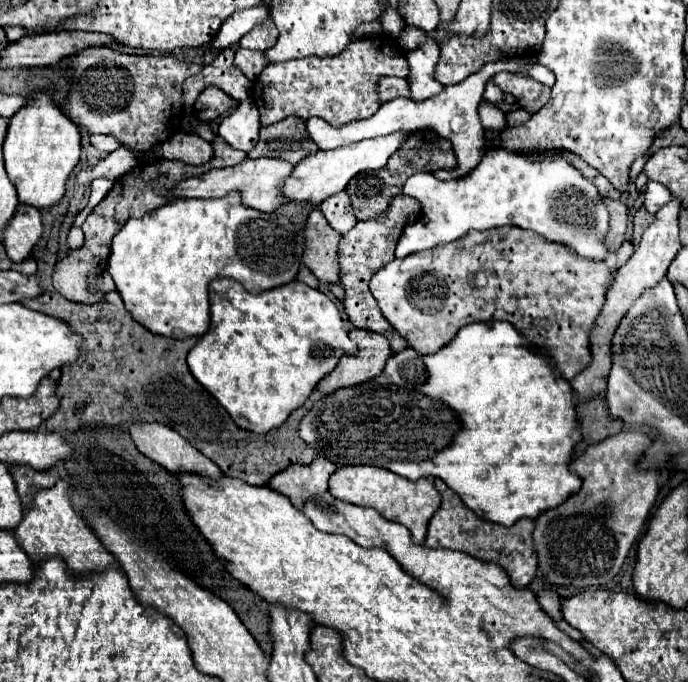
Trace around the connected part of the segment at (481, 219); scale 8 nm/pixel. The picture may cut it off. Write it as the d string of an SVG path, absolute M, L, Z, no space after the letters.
M504 148L488 150L480 164L458 180L440 182L428 172L418 172L406 180L402 192L420 200L422 214L412 226L404 228L396 246L396 258L430 250L440 242L458 240L468 230L490 230L508 224L534 230L550 242L568 244L580 256L592 260L604 260L608 254L602 244L608 232L604 200L596 186L582 178L564 158L534 162Z

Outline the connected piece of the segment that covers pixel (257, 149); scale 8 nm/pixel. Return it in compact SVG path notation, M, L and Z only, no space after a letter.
M288 116L276 124L262 126L260 140L252 148L252 152L248 152L248 156L250 158L272 156L298 164L298 160L302 160L310 152L316 152L316 146L308 138L306 122L296 116Z

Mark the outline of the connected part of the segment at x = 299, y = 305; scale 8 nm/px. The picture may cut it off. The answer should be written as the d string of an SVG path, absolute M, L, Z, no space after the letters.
M216 278L210 282L210 316L210 330L190 350L188 368L226 408L236 426L250 432L260 434L282 426L288 414L308 400L314 386L336 368L342 356L356 354L356 344L348 338L336 304L324 292L298 280L254 296L232 278Z

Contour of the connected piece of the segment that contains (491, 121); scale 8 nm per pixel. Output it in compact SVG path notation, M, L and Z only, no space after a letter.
M482 100L480 106L478 106L478 112L480 112L480 116L482 116L480 122L482 122L482 126L484 126L486 130L504 132L504 130L508 128L508 124L506 124L506 114L504 114L498 106L494 106L492 102Z

